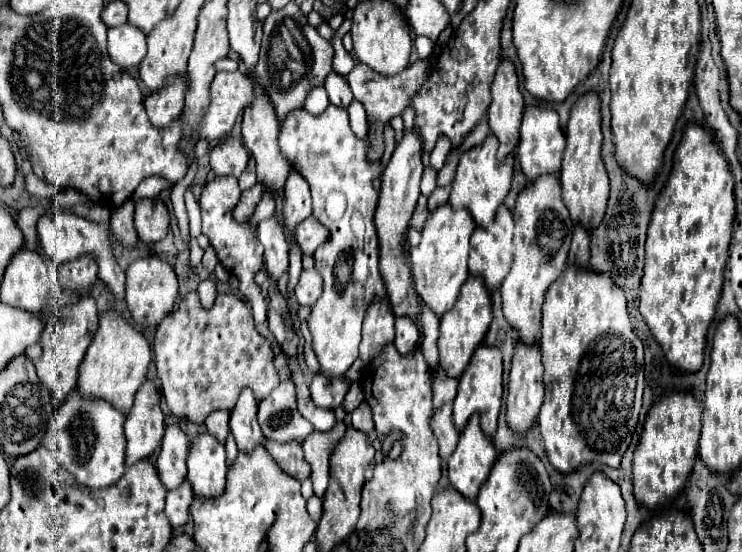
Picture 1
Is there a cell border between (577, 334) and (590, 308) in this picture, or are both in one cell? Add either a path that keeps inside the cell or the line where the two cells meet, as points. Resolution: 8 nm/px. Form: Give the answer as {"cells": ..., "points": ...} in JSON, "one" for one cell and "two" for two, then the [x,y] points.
{"cells":"one","points":[[585,322]]}

